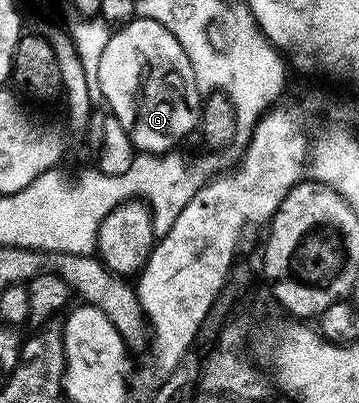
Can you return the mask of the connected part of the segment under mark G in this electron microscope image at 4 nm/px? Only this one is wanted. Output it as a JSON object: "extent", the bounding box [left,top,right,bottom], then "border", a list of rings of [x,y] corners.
{"extent":[99,16,203,154],"border":[[[142,16],[140,19],[135,19],[129,25],[122,25],[110,36],[109,40],[105,42],[103,47],[103,56],[99,63],[99,87],[103,87],[103,95],[105,96],[104,104],[109,105],[108,112],[113,116],[117,122],[122,125],[129,133],[129,138],[133,143],[134,150],[142,153],[163,154],[169,150],[176,150],[181,144],[180,141],[188,135],[189,132],[198,128],[201,119],[201,102],[203,96],[196,89],[195,74],[192,70],[191,63],[183,51],[183,47],[175,39],[172,28],[160,25],[157,21],[152,21],[151,18]]]}

